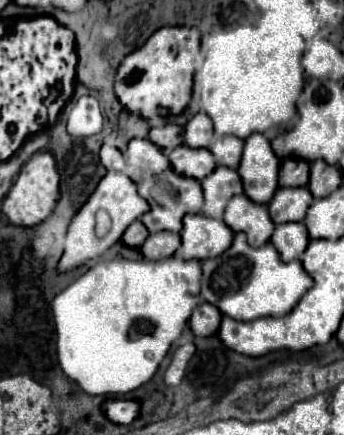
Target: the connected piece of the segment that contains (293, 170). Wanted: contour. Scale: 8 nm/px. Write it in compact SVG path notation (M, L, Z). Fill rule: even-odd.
M286 158L280 166L280 186L306 186L310 178L310 162L302 158Z

